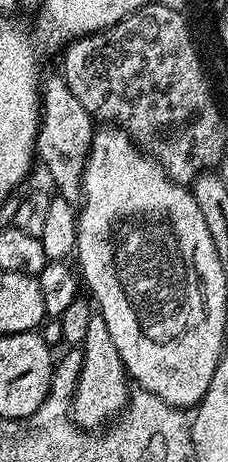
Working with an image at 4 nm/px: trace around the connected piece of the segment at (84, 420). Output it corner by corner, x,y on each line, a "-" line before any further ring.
93,311
90,315
87,336
81,344
81,352
84,361
73,395
72,416
77,426
85,430
96,430
114,420
128,406
131,394
128,371
122,363
111,333
108,332
107,321
98,311

